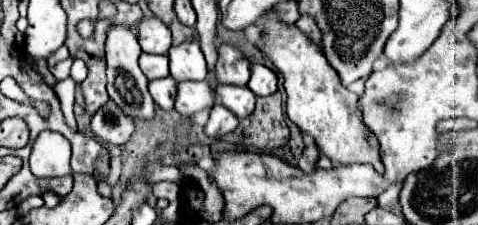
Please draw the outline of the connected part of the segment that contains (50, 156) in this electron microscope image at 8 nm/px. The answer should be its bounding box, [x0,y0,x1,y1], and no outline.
[29,130,73,178]

